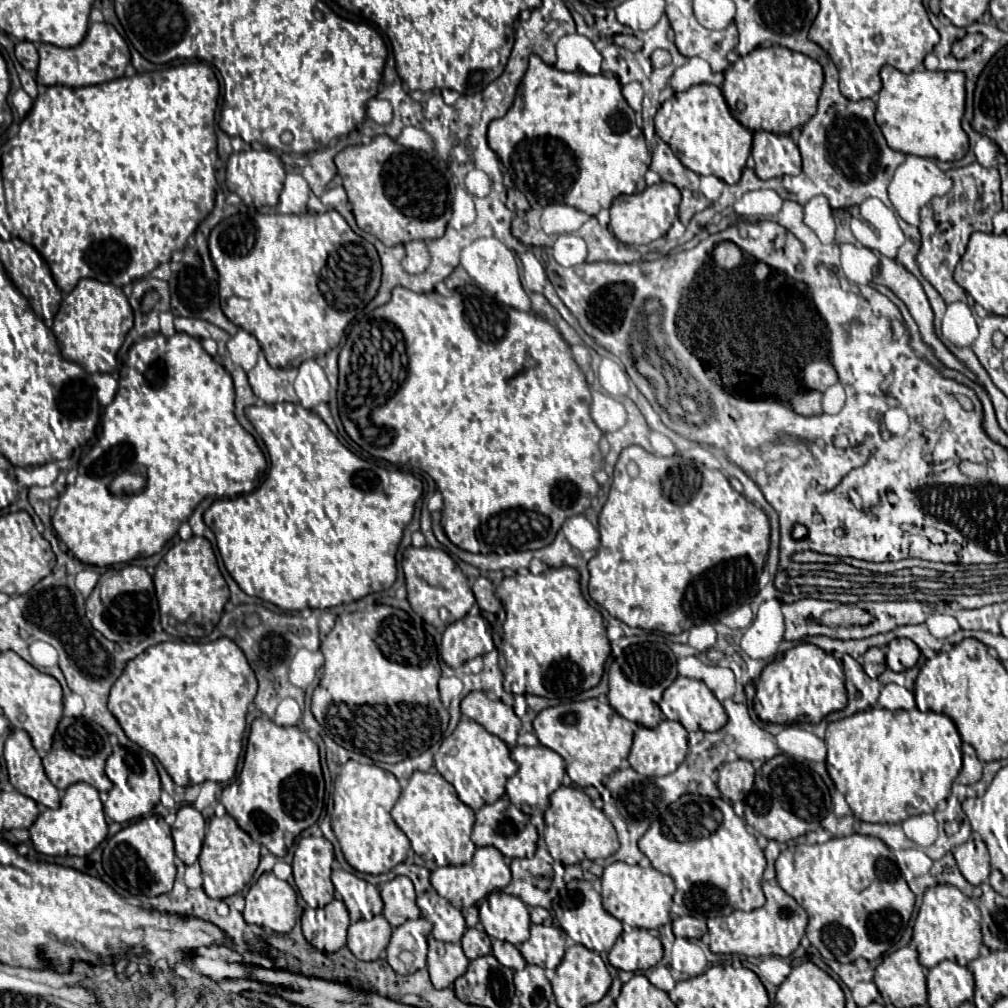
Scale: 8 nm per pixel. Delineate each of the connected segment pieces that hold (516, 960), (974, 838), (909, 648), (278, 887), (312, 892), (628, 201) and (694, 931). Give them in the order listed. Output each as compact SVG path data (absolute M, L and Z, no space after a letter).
M495 939L495 941L493 941L493 955L497 957L497 961L499 961L501 965L505 965L505 967L509 967L509 969L513 969L513 971L519 971L521 967L527 965L525 959L523 959L523 955L519 953L519 949L517 949L515 945L507 943L507 941Z
M973 833L967 843L955 847L953 855L957 859L957 865L963 873L963 877L971 885L981 885L983 881L987 881L987 877L989 877L989 851L977 833Z
M893 639L887 645L887 665L893 671L907 671L919 659L919 647L911 639Z
M263 873L251 885L245 901L243 917L247 923L255 923L277 933L289 933L297 921L295 889L273 873Z
M301 837L293 857L295 885L311 907L325 907L335 899L329 879L333 865L333 845L325 837Z
M657 183L635 195L619 195L611 205L611 231L625 245L649 245L651 241L663 237L671 223L677 219L677 207L681 203L681 193L673 183Z
M675 917L673 919L673 933L675 933L675 937L699 939L707 933L707 925L705 925L705 921L695 919L695 917Z

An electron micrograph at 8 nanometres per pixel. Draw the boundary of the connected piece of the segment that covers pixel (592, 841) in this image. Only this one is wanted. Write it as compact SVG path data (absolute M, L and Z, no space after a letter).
M559 787L551 795L551 805L545 811L545 841L551 857L563 865L575 865L583 859L605 859L619 849L617 833L611 821L581 789L575 787Z

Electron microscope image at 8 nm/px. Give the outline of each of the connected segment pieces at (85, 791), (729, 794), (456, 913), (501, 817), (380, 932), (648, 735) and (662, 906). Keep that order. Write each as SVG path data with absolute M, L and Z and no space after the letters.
M89 783L71 785L65 791L59 809L45 809L31 825L29 833L31 833L33 847L43 855L87 857L107 837L107 823L105 823L99 791Z
M737 759L733 763L721 765L717 787L721 795L727 797L729 801L741 801L753 789L753 779L755 779L753 765L745 759Z
M429 889L417 897L417 905L425 919L433 925L433 937L439 941L461 943L465 933L465 919L459 909L455 909L447 899L437 895L437 891Z
M501 797L499 801L485 805L477 811L477 821L473 825L473 833L471 839L477 847L483 845L491 845L495 849L499 849L505 857L533 857L535 849L537 849L537 829L530 823L529 818L516 807L509 803L507 797Z
M375 915L373 919L357 921L349 927L347 947L361 961L373 961L385 951L391 939L391 925L383 915Z
M661 721L659 727L639 727L629 753L631 767L645 777L673 773L687 755L687 731L677 721Z
M615 861L611 865L605 867L603 871L603 877L601 877L601 883L603 883L603 891L601 891L601 897L603 897L603 907L613 915L617 917L619 921L631 925L631 927L643 927L643 929L659 929L661 925L669 923L671 921L671 905L673 905L673 893L675 893L675 883L669 875L663 875L661 871L653 869L651 862L649 865L639 867L641 862L636 865L629 865L629 863L621 863L621 861Z

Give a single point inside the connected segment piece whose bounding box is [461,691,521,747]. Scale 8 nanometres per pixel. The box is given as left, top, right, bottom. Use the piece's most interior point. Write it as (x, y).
(500, 719)

